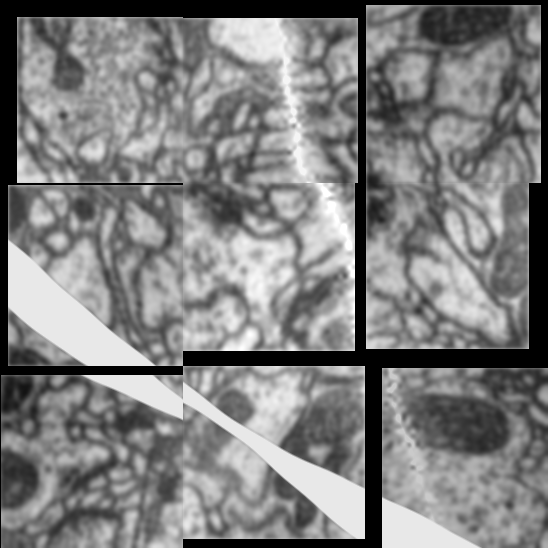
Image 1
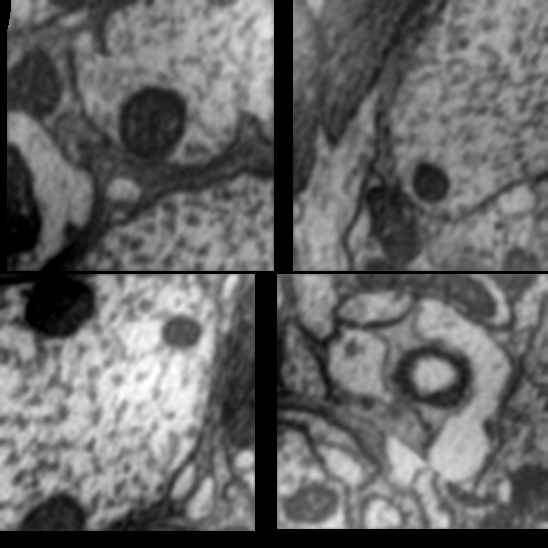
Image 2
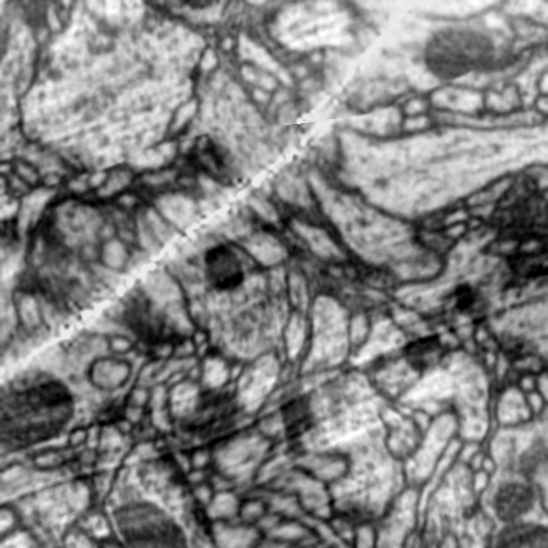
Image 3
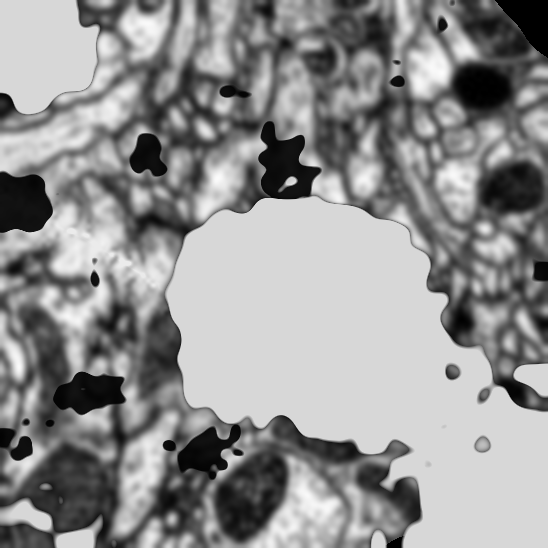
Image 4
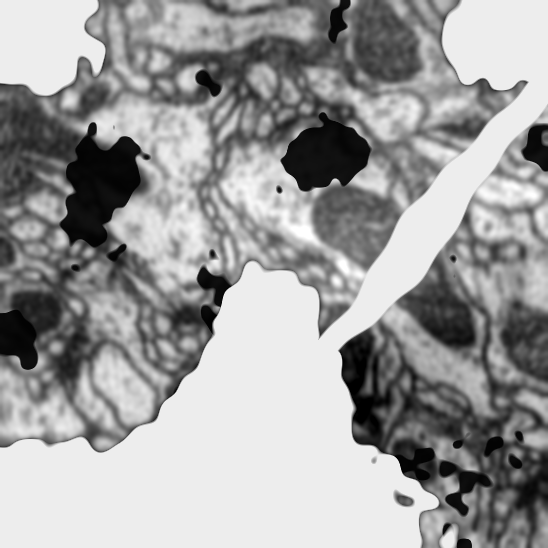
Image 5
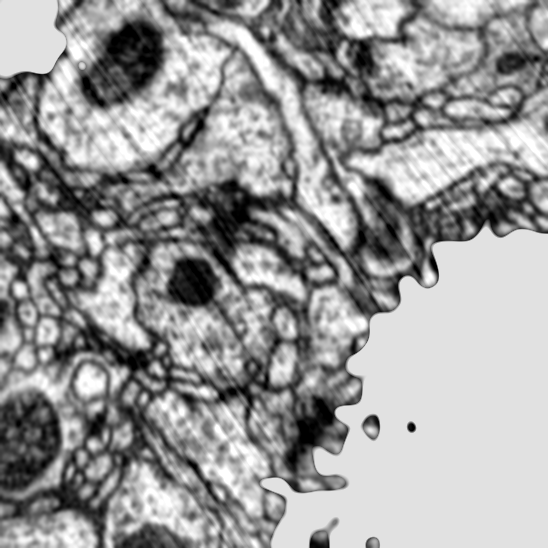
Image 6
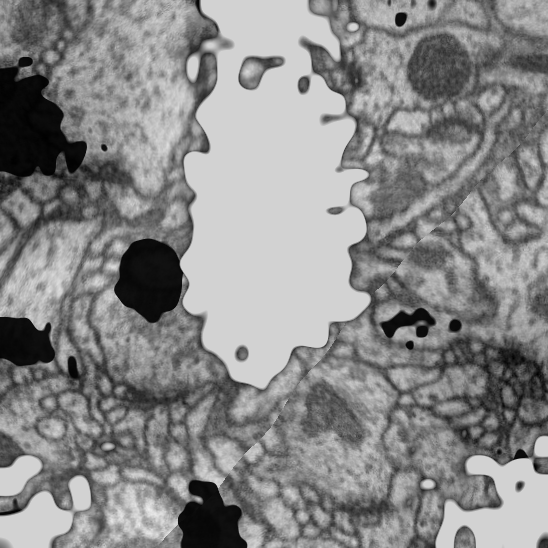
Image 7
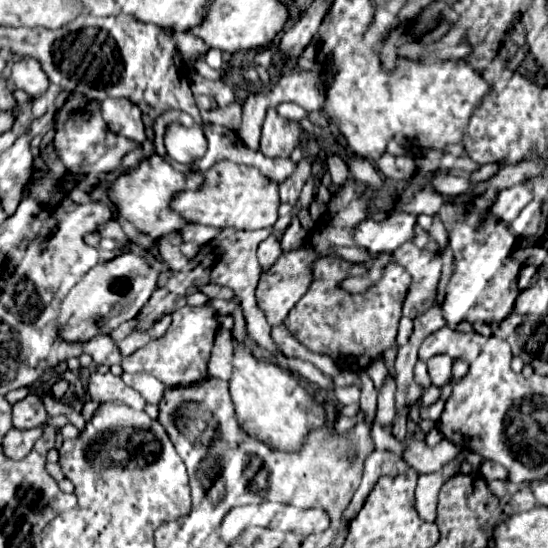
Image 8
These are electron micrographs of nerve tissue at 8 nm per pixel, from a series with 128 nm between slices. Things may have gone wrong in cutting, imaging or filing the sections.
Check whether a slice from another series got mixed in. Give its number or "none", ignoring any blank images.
2

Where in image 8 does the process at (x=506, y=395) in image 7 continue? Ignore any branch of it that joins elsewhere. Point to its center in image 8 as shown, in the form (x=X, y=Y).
(x=19, y=497)

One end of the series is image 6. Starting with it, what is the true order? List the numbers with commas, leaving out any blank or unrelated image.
6, 3, 7, 8, 1, 4, 5

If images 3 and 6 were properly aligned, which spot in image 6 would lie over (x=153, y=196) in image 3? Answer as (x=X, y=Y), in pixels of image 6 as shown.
(x=147, y=199)

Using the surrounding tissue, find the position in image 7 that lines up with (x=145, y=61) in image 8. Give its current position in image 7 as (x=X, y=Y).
(x=391, y=66)

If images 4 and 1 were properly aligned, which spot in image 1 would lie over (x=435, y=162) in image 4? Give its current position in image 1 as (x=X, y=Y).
(x=78, y=254)

